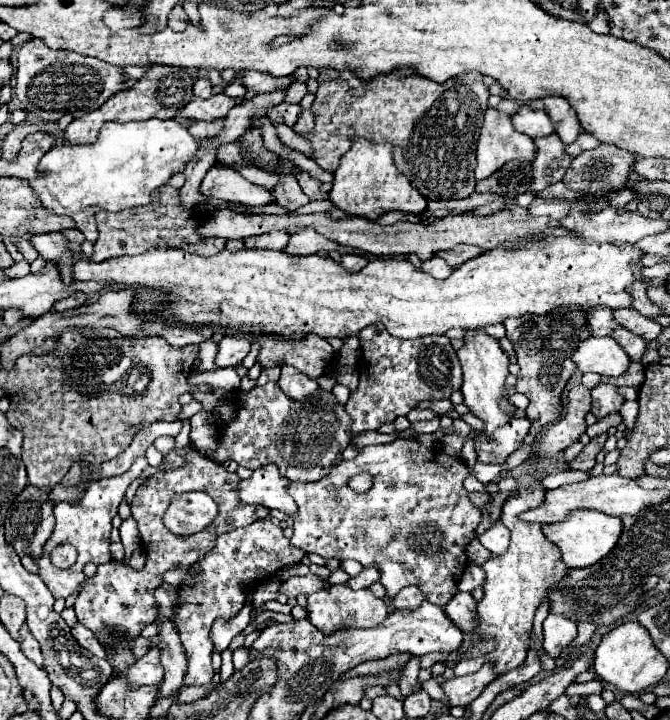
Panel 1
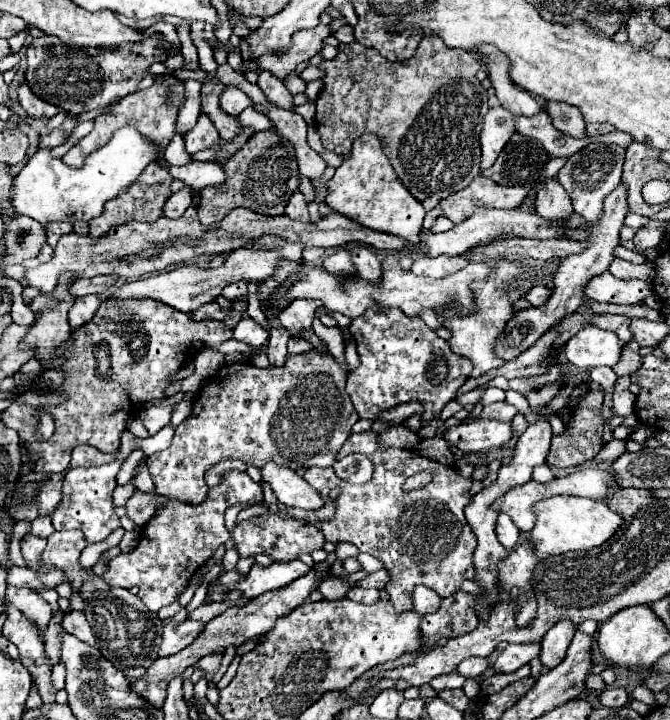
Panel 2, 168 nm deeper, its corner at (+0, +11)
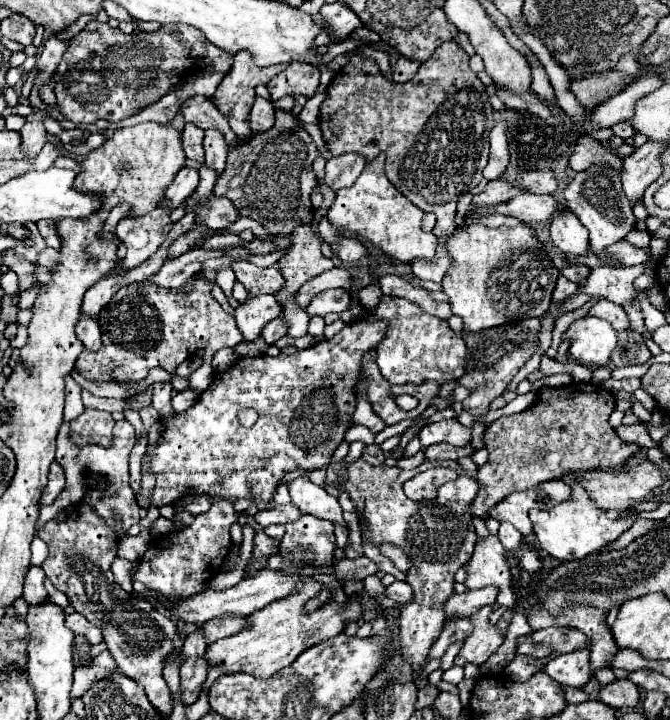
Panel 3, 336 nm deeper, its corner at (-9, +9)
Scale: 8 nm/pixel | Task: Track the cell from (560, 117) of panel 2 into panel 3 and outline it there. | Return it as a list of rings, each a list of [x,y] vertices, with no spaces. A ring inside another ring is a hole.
[[[580,134],[578,144],[570,156],[570,168],[580,172],[586,170],[588,166],[592,166],[594,162],[604,162],[608,166],[614,168],[622,168],[622,158],[616,156],[614,152],[610,152],[602,142],[598,142],[596,138],[588,136],[588,134]]]

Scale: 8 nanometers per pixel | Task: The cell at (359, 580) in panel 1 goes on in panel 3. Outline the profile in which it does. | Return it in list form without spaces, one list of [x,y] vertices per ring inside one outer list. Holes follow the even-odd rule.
[[[394,580],[390,586],[386,586],[386,596],[388,596],[390,600],[394,600],[396,604],[410,602],[410,584],[408,584],[408,582]]]

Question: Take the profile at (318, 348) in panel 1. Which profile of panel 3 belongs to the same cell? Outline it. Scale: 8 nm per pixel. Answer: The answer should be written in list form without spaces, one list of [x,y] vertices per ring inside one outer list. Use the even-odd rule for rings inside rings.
[[[342,288],[338,290],[324,290],[312,298],[312,302],[306,306],[308,316],[326,316],[328,313],[338,313],[350,308],[350,294]]]

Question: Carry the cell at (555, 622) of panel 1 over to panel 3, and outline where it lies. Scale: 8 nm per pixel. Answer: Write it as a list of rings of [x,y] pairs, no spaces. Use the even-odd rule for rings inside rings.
[[[578,648],[570,654],[558,654],[552,658],[544,672],[554,678],[558,684],[580,688],[590,680],[590,666],[588,666],[590,652],[586,648]]]

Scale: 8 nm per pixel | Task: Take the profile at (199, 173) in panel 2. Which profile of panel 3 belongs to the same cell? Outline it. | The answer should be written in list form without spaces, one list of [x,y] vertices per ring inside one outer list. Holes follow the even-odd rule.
[[[182,168],[174,182],[166,188],[166,198],[168,198],[168,208],[174,210],[176,206],[180,206],[198,186],[200,182],[200,176],[198,176],[198,170],[196,168]]]

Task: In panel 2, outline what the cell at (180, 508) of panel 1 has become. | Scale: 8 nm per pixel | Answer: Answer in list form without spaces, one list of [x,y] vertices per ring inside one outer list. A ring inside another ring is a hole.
[[[317,348],[287,356],[283,366],[257,368],[249,362],[233,362],[219,368],[215,376],[207,380],[193,402],[191,414],[177,426],[173,442],[167,450],[157,452],[147,458],[151,478],[155,482],[155,492],[165,498],[175,498],[189,504],[199,504],[207,496],[207,484],[203,474],[221,460],[243,460],[255,468],[263,468],[267,462],[277,462],[293,470],[305,470],[311,466],[333,466],[335,456],[343,442],[349,438],[353,424],[357,422],[357,412],[349,394],[345,392],[347,370],[331,356]]]

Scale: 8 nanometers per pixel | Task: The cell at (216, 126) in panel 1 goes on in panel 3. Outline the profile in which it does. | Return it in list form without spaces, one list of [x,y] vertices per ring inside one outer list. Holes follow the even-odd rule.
[[[206,130],[204,150],[206,150],[206,166],[222,172],[226,164],[226,156],[228,156],[228,146],[222,134],[218,134],[218,130]]]

